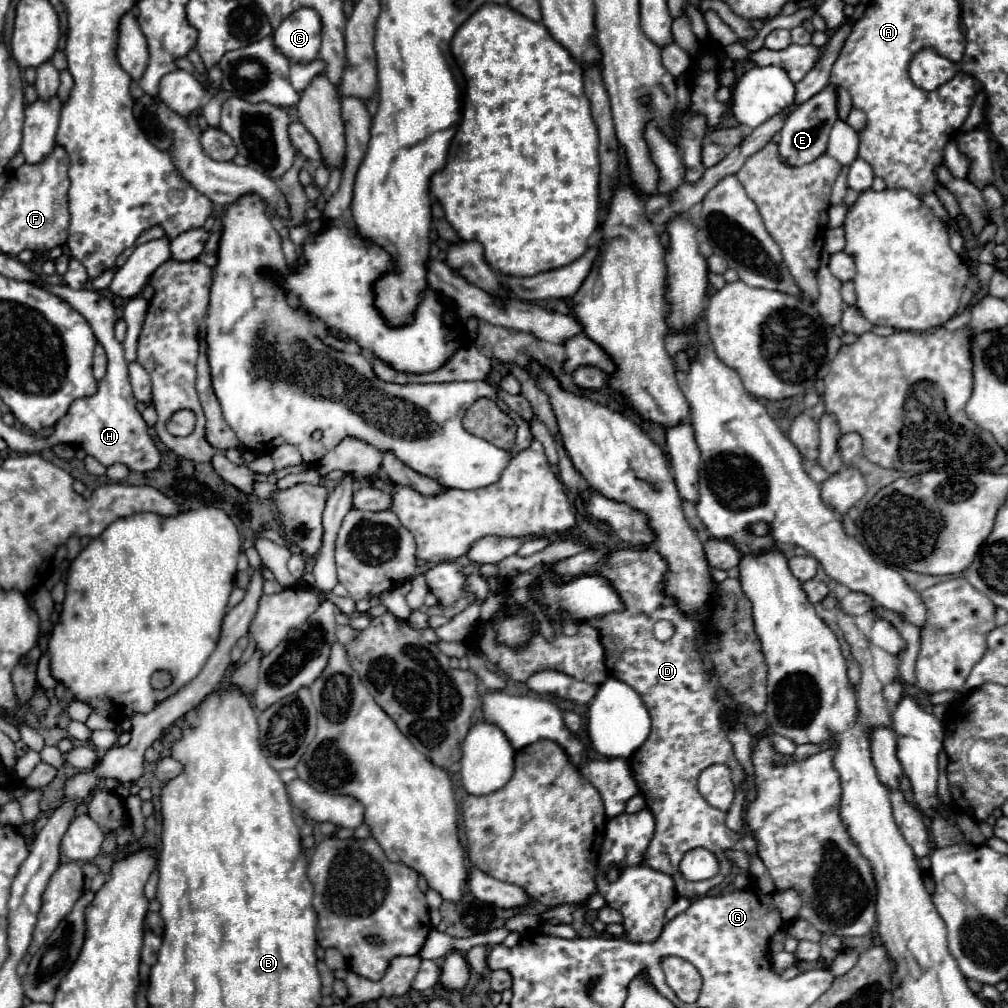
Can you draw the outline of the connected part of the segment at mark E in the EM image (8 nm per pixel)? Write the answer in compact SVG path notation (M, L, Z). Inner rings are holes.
M828 84L822 92L818 92L816 96L812 96L808 102L800 104L788 118L786 124L780 132L780 156L786 164L790 166L802 166L808 162L814 162L818 156L822 156L826 152L826 144L828 144L828 136L830 136L830 128L834 126L834 122L838 120L838 108L836 108L836 86Z

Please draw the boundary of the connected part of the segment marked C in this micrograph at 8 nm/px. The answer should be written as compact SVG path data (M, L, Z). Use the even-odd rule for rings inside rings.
M312 8L290 14L274 32L274 46L296 64L310 64L320 50L320 20Z

